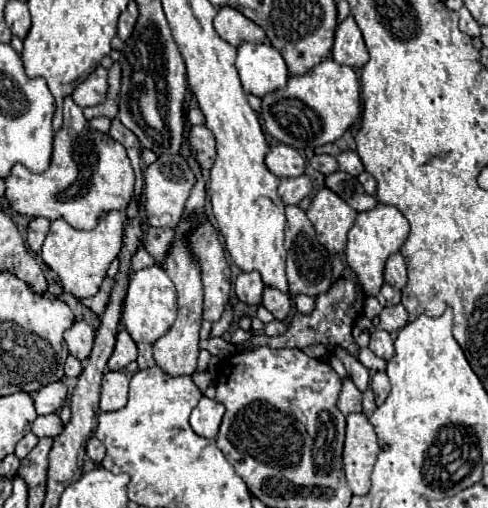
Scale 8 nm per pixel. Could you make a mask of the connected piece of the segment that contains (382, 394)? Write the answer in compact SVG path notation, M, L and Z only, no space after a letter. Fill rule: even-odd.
M385 371L373 373L371 389L373 389L373 393L375 393L375 403L377 403L377 407L381 407L381 405L385 403L385 399L389 397L389 391L391 391L391 383L389 383L389 377L387 377Z

